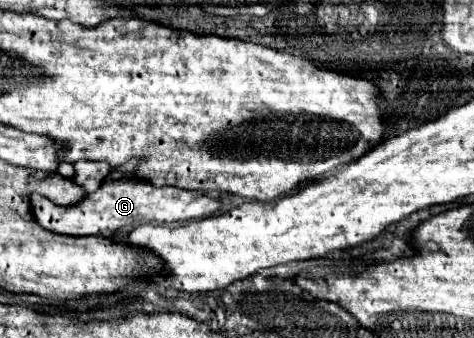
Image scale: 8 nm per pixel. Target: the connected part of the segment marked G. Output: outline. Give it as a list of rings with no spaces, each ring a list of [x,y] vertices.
[[[111,175],[101,183],[95,193],[87,193],[79,203],[71,207],[55,205],[47,197],[33,193],[31,195],[31,213],[33,219],[47,231],[55,231],[61,235],[103,235],[109,237],[123,227],[137,227],[141,223],[157,221],[185,221],[201,215],[213,215],[221,207],[219,199],[209,199],[199,191],[187,191],[181,187],[153,187],[145,181],[127,181],[113,179]]]

